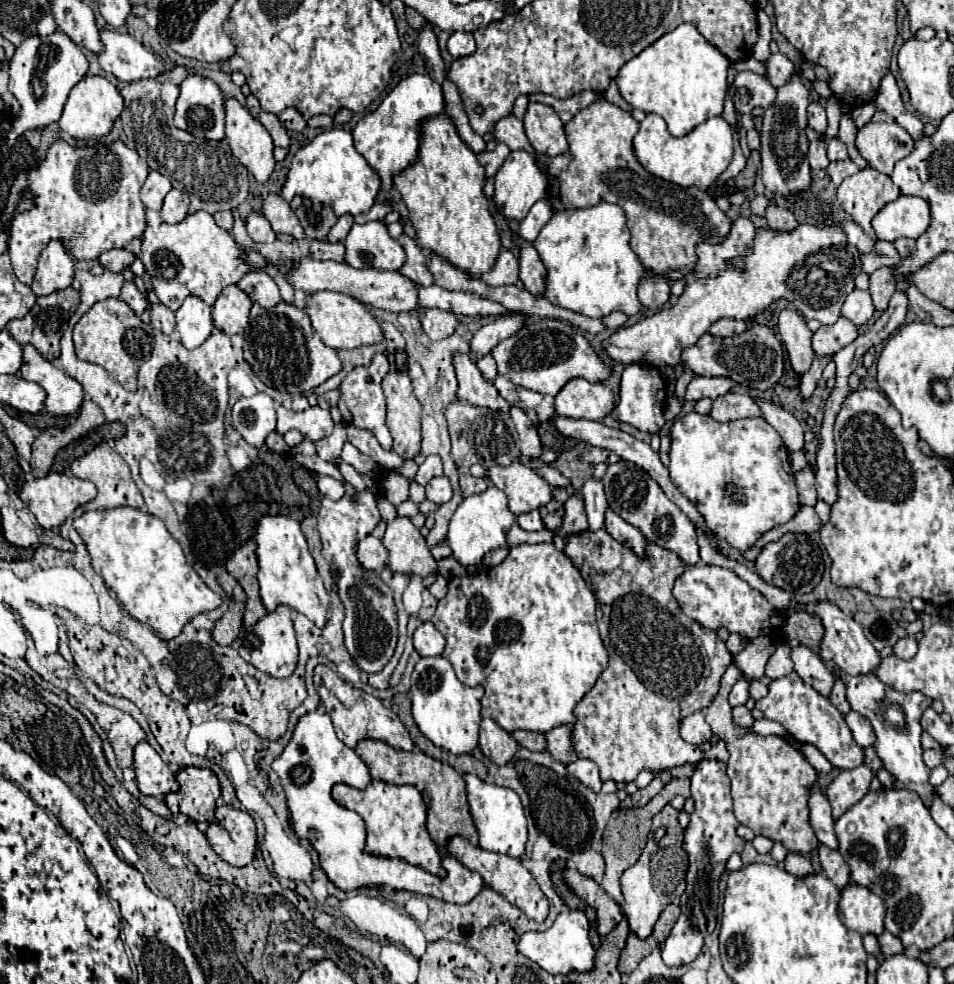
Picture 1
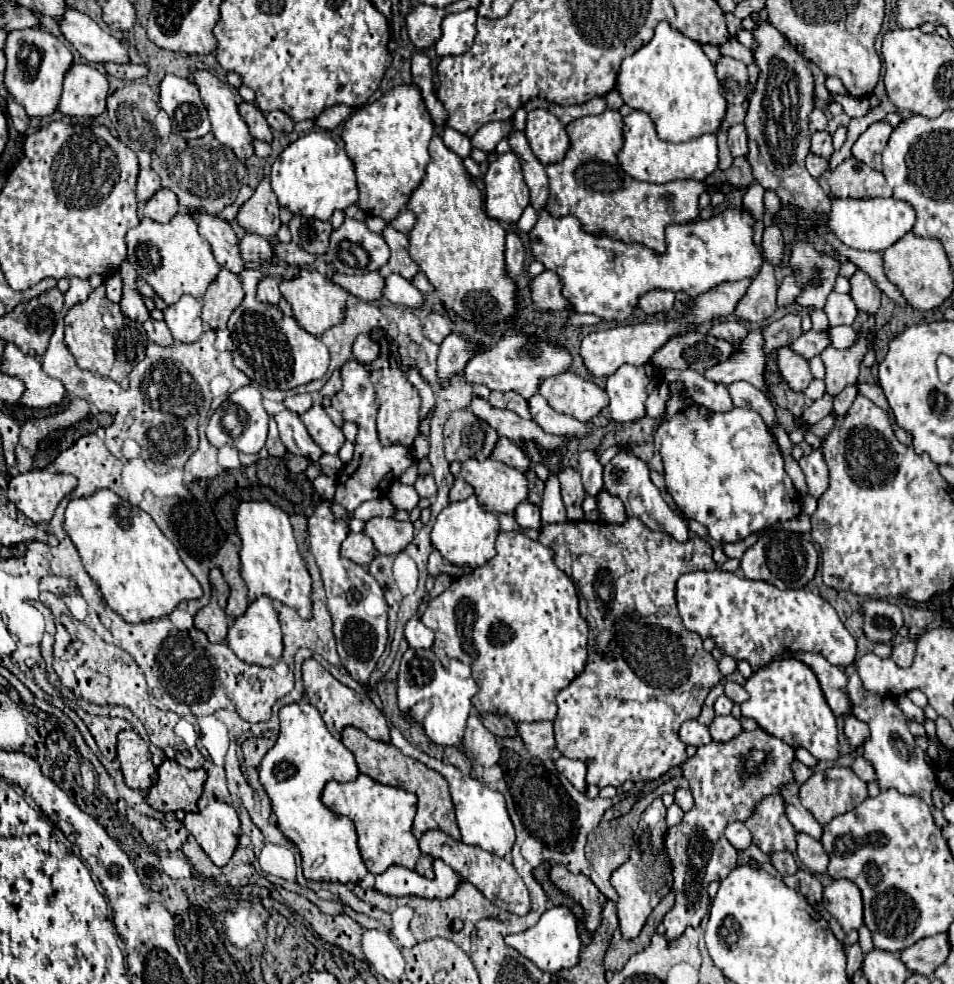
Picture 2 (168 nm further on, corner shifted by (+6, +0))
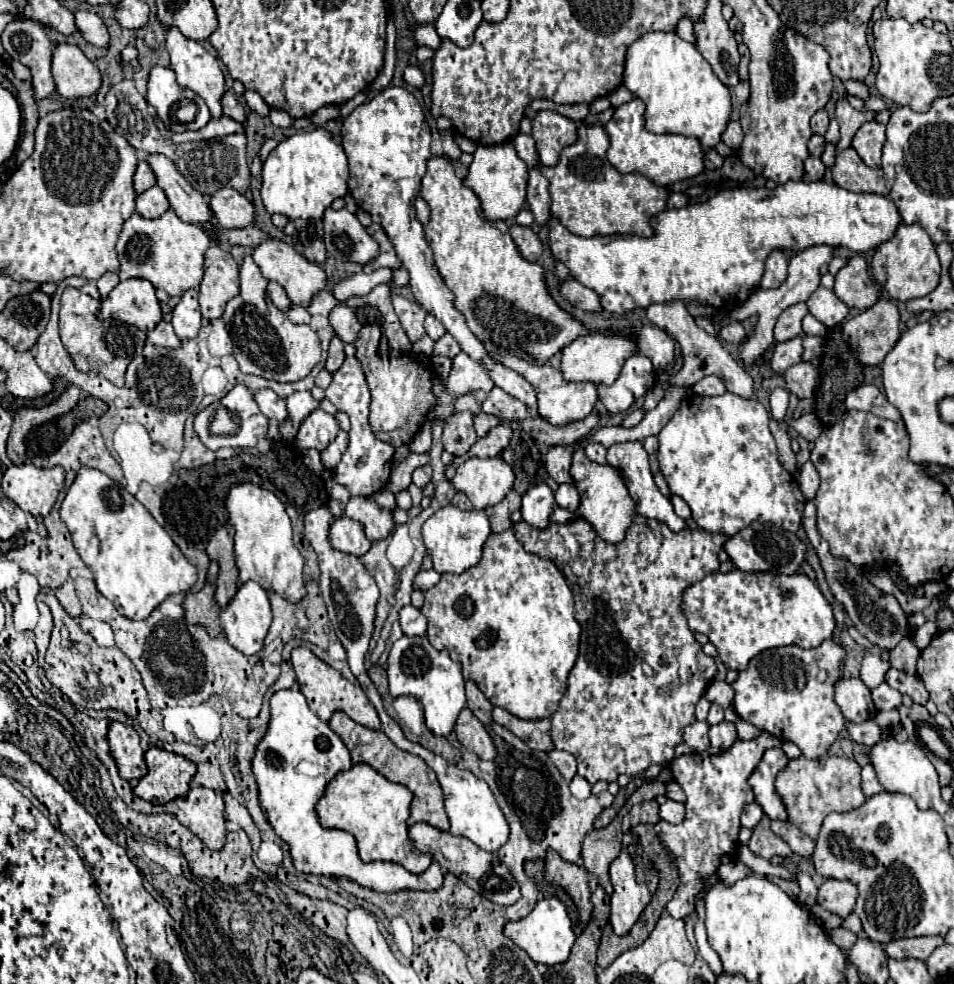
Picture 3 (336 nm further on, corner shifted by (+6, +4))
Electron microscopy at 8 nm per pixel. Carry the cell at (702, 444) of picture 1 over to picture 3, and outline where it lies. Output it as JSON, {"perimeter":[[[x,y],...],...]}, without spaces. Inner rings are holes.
{"perimeter":[[[728,391],[718,397],[688,395],[682,399],[678,413],[658,433],[656,455],[670,493],[682,497],[690,505],[692,519],[704,531],[732,537],[738,531],[746,529],[752,521],[778,523],[788,531],[798,531],[806,501],[802,493],[794,493],[794,477],[778,461],[778,451],[768,429],[768,421],[770,415],[762,407],[762,403],[742,399]]]}

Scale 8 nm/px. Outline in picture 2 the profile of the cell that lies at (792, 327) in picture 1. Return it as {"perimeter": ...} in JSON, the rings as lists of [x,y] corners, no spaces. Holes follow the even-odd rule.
{"perimeter":[[[790,347],[778,349],[778,367],[784,381],[790,385],[792,391],[804,391],[810,381],[814,379],[808,367],[808,361],[790,351]]]}

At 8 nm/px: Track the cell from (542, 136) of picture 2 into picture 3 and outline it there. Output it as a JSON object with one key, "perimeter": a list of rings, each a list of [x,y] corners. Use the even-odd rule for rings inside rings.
{"perimeter":[[[540,111],[532,119],[532,139],[536,141],[540,165],[556,165],[560,151],[576,141],[576,129],[578,123],[564,115]]]}

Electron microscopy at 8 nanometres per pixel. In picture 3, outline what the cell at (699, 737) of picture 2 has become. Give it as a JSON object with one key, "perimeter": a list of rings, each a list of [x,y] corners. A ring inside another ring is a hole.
{"perimeter":[[[694,721],[684,729],[684,741],[690,745],[694,751],[706,751],[710,747],[708,739],[708,729],[710,725],[706,721]]]}

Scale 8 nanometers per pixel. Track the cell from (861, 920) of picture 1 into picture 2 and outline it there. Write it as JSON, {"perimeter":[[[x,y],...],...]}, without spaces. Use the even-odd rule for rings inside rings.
{"perimeter":[[[838,879],[826,885],[822,895],[822,905],[840,923],[840,927],[846,933],[852,929],[858,929],[864,923],[862,895],[850,879]]]}

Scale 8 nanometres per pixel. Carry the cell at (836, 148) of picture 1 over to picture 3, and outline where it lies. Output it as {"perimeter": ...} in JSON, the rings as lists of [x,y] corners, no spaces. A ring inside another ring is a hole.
{"perimeter":[[[812,135],[810,137],[810,143],[808,143],[808,151],[812,157],[820,157],[822,151],[826,147],[826,139],[822,135]]]}

